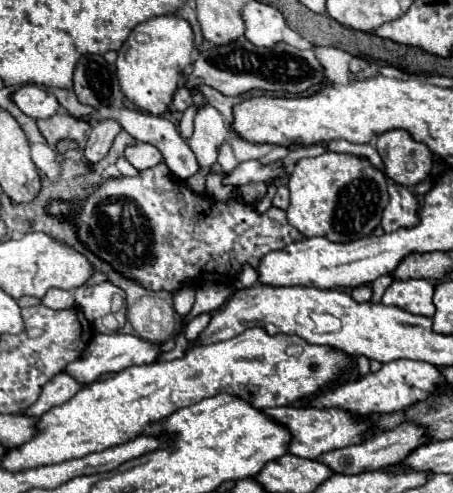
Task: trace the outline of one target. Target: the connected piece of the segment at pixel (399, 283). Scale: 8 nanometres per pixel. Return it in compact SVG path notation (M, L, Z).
M409 278L409 280L393 280L391 286L383 294L383 304L403 308L411 314L433 316L433 292L435 286L425 278Z

